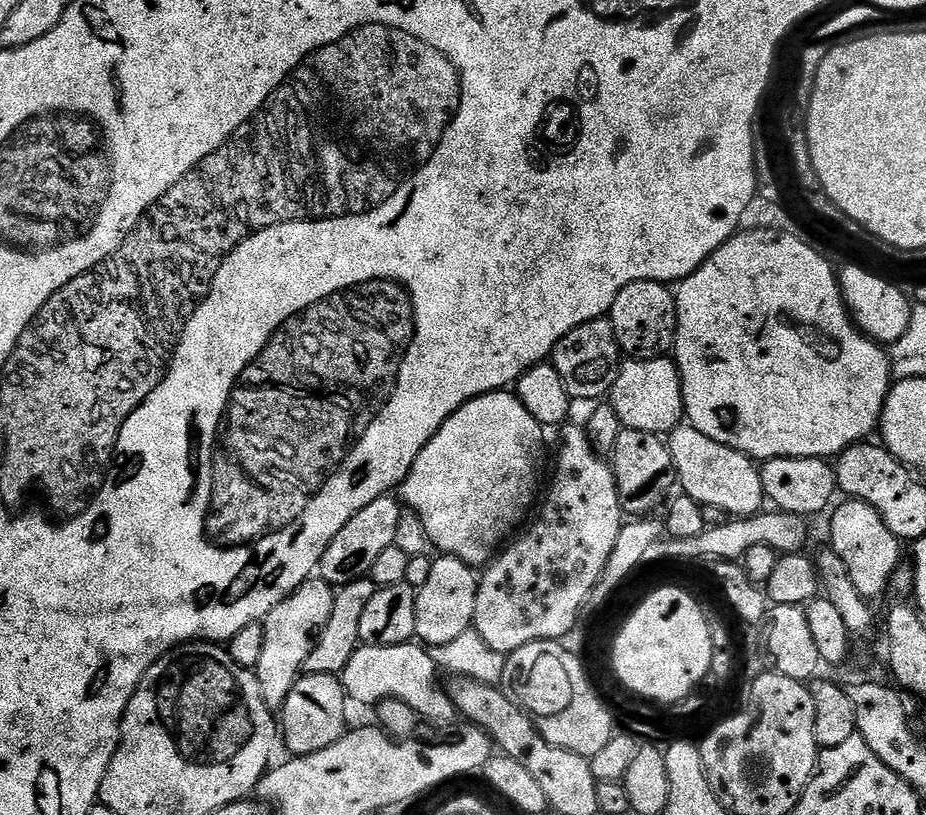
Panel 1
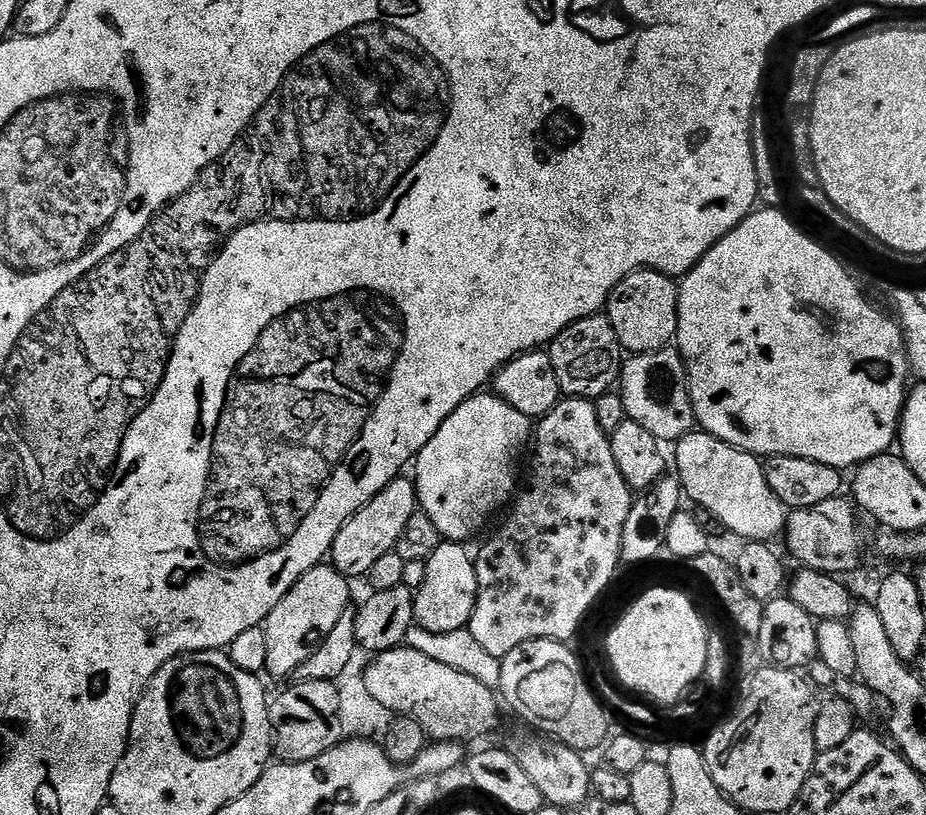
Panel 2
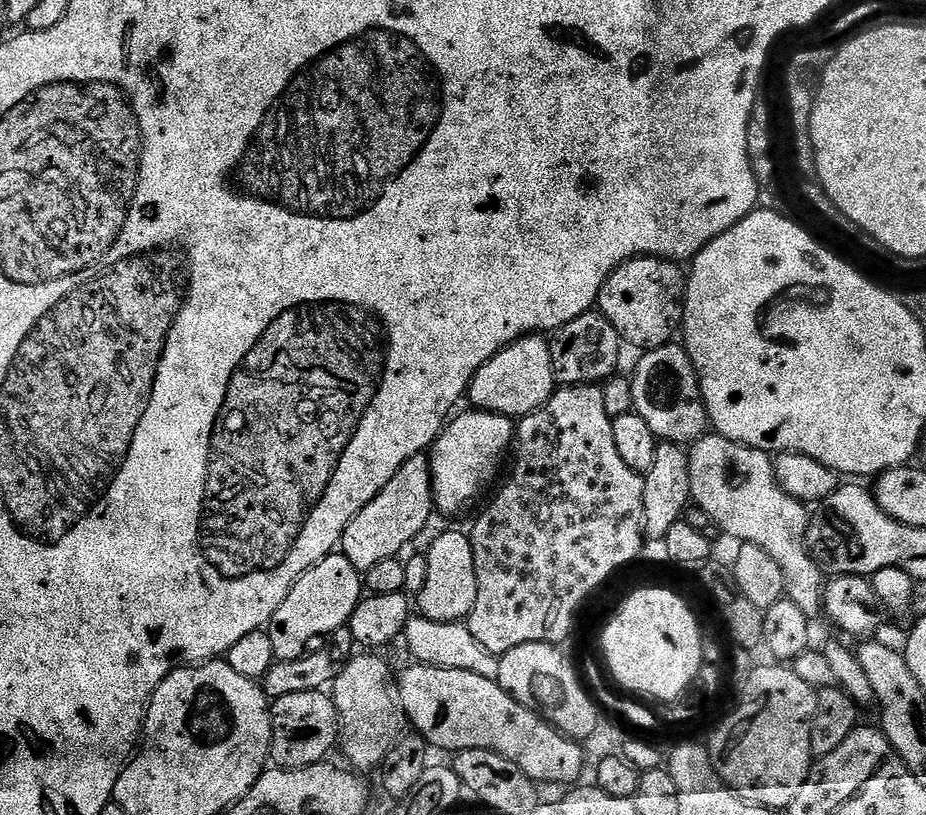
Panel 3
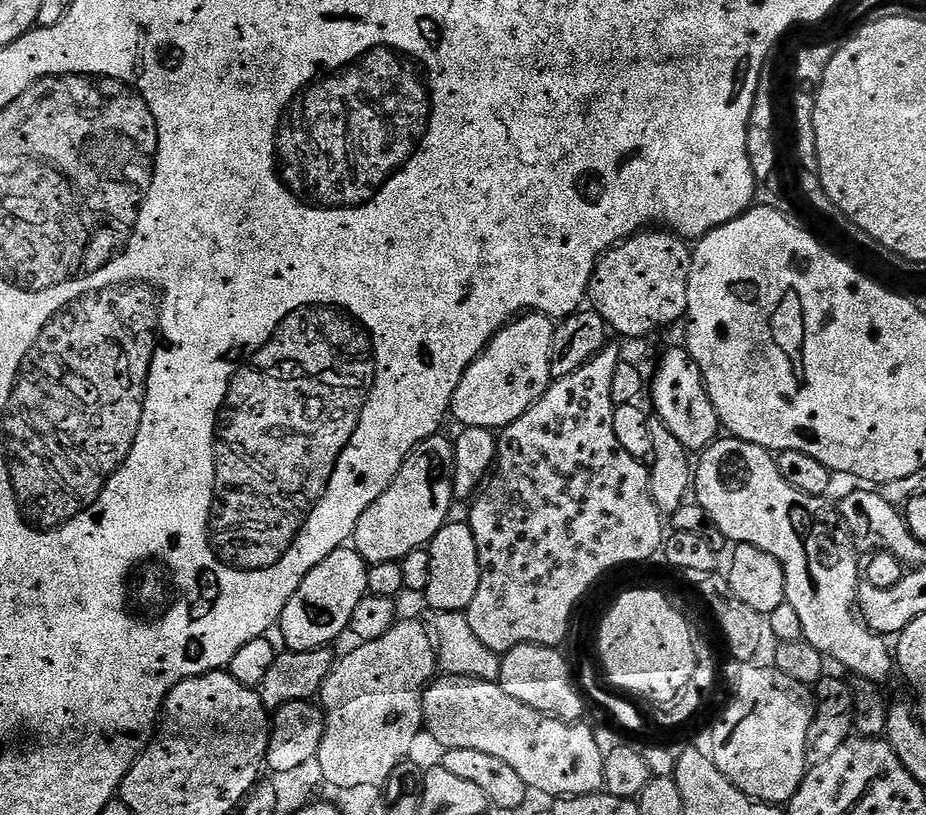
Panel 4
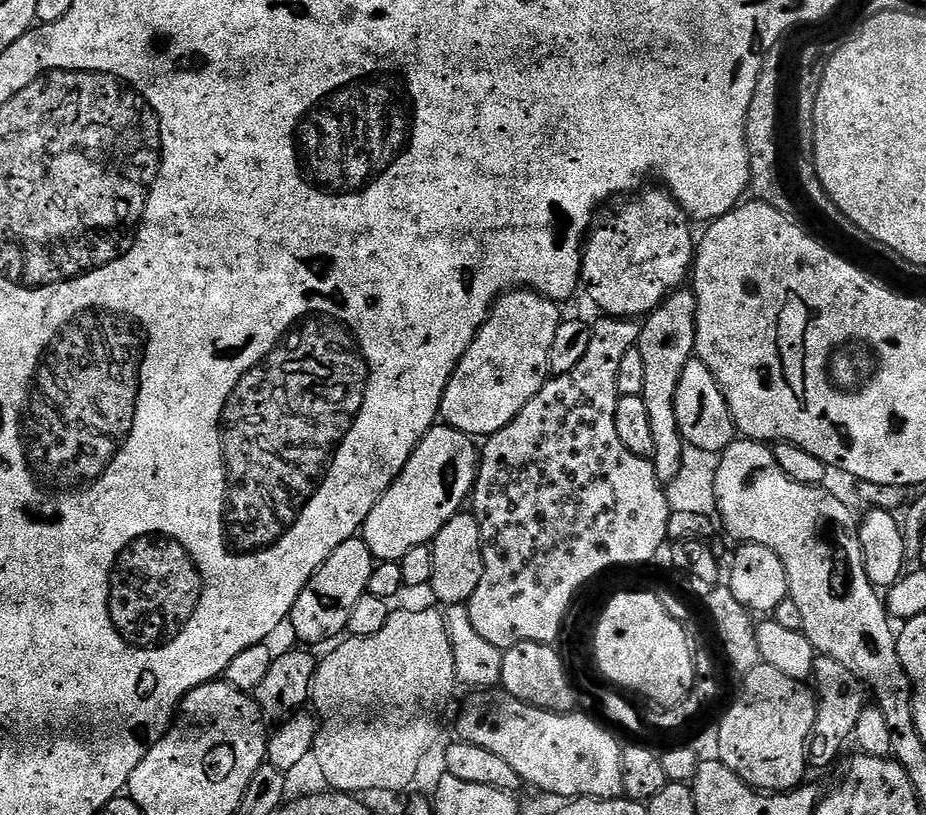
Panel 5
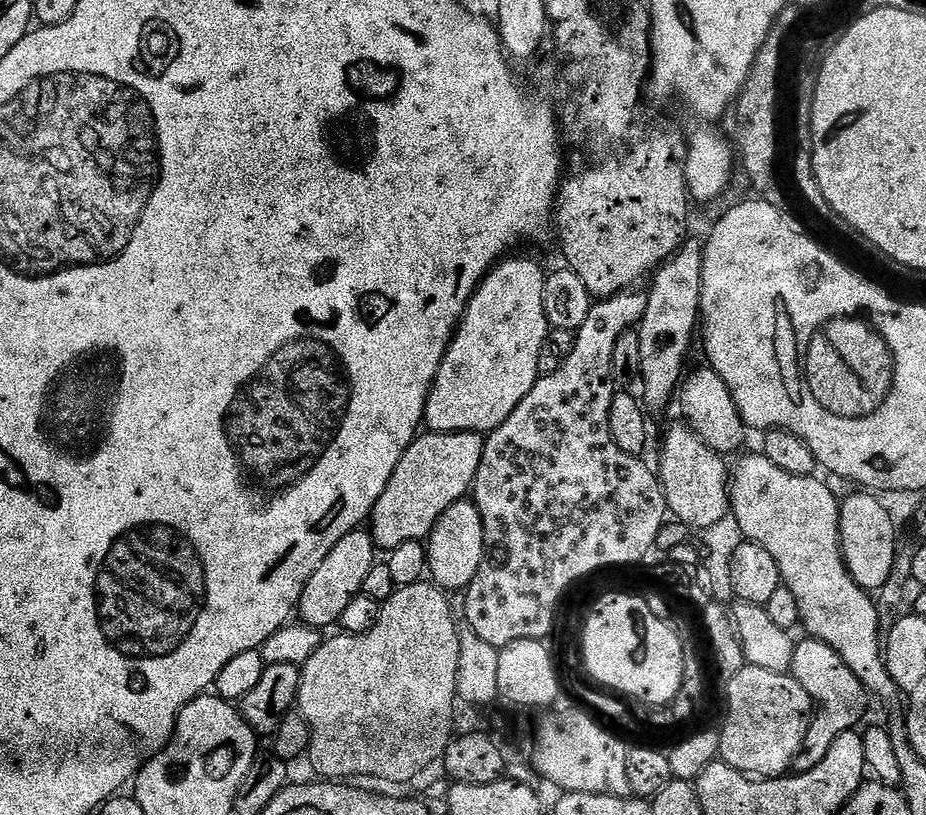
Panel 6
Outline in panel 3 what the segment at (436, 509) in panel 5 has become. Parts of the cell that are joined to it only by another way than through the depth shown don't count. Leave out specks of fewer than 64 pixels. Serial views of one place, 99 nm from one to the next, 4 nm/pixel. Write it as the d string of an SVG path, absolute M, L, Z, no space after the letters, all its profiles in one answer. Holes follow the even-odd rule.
M421 454L407 460L384 489L344 527L344 535L338 541L339 551L363 574L386 558L399 557L400 551L427 526L431 516L434 516L432 470L429 457Z

